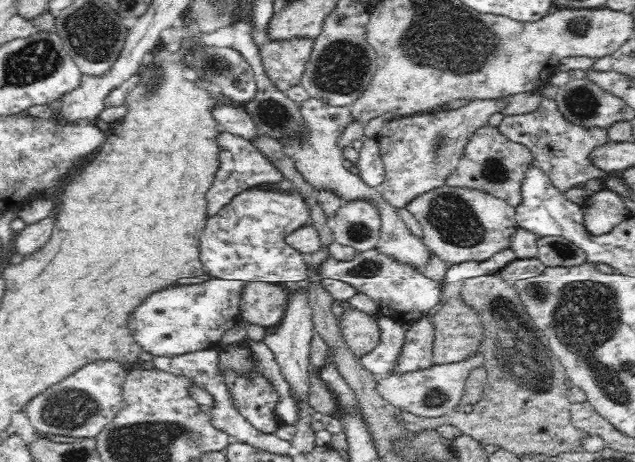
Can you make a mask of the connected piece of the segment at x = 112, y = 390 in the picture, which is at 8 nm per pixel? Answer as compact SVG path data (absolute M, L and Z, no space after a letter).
M98 360L86 364L79 372L71 373L67 380L45 389L27 406L31 424L47 435L73 438L96 438L124 407L123 382L128 367L114 360Z

